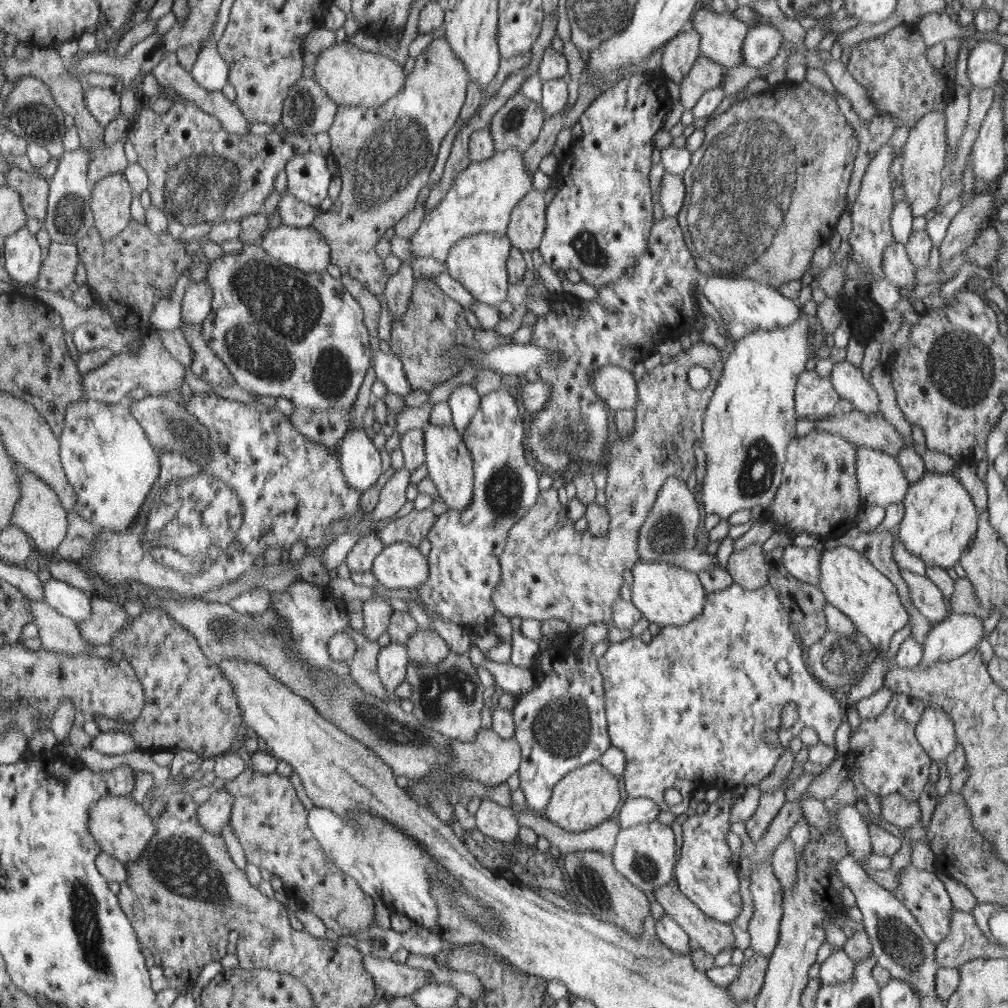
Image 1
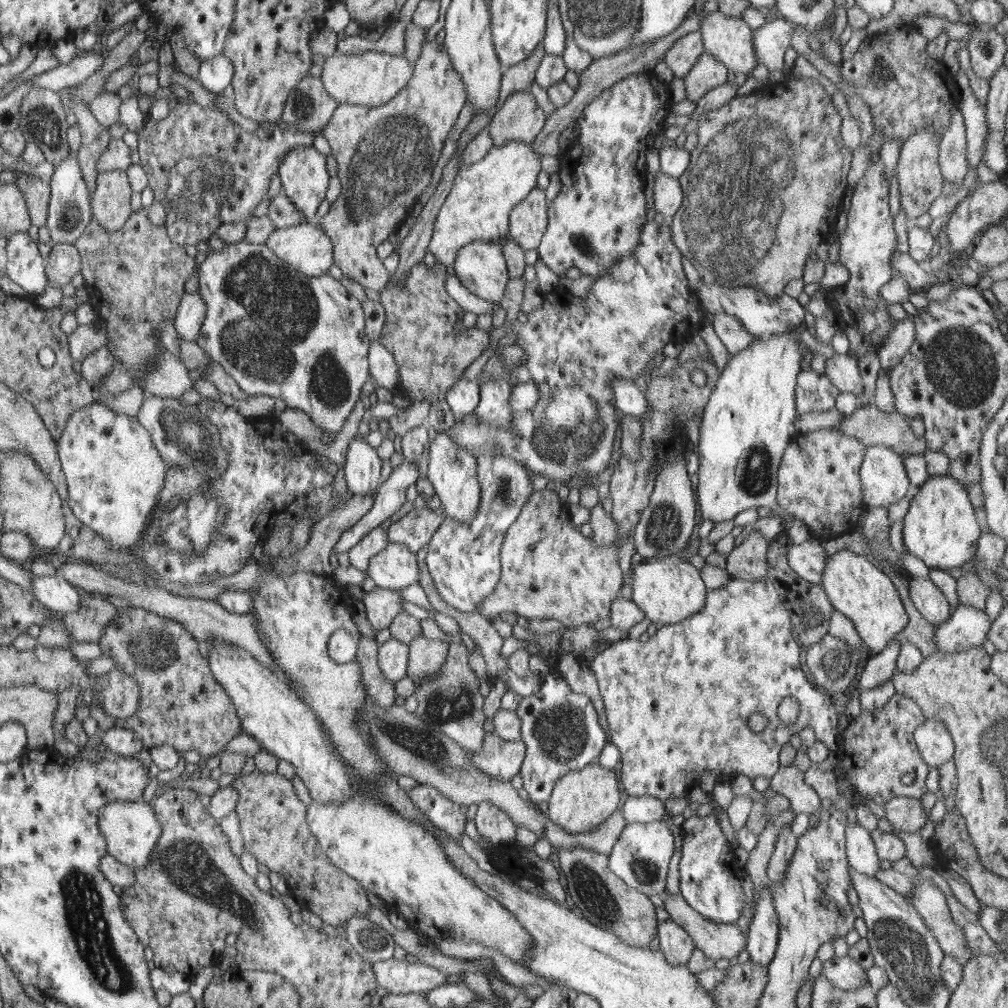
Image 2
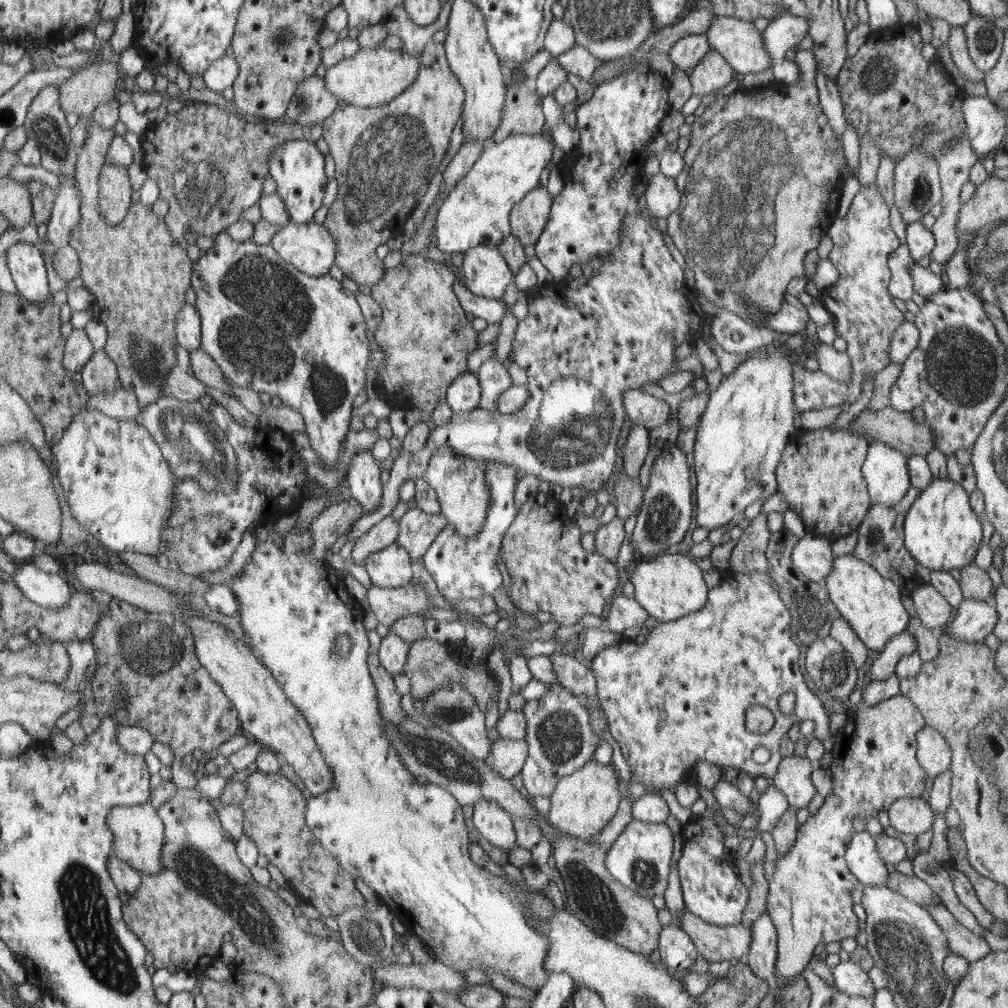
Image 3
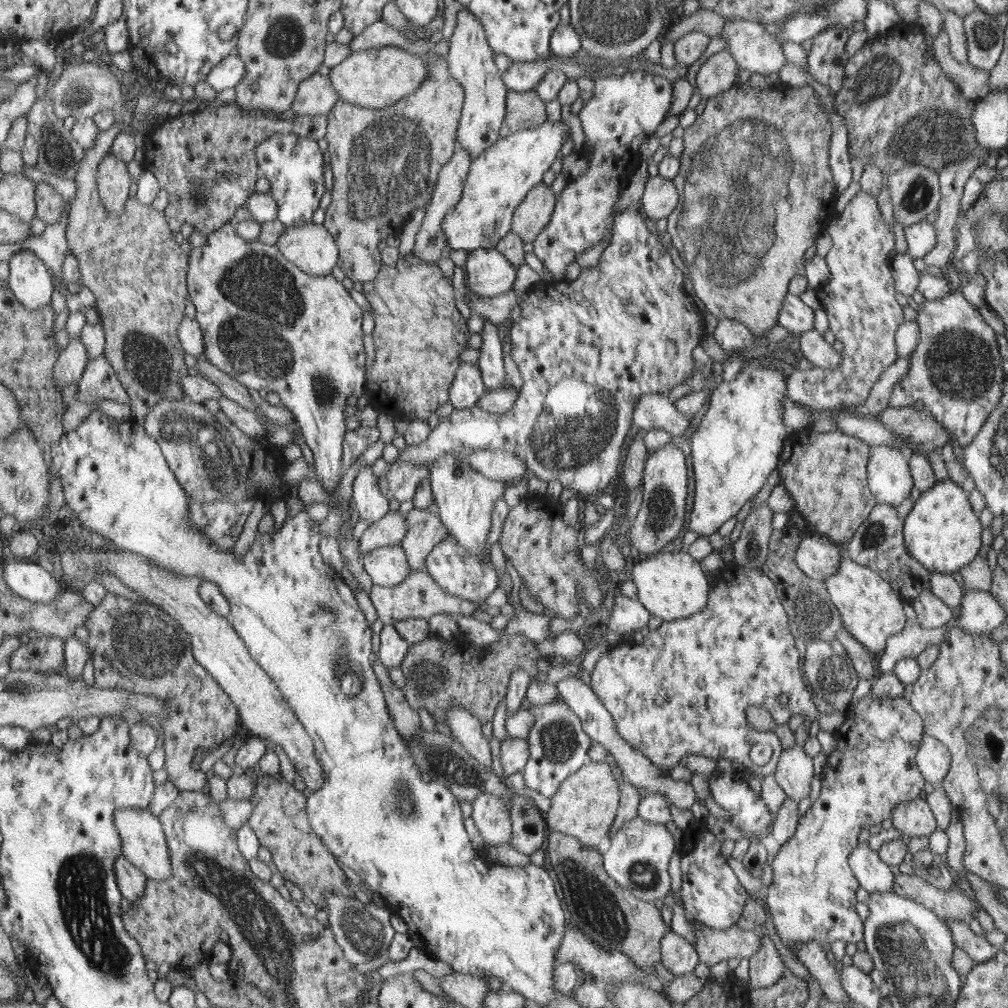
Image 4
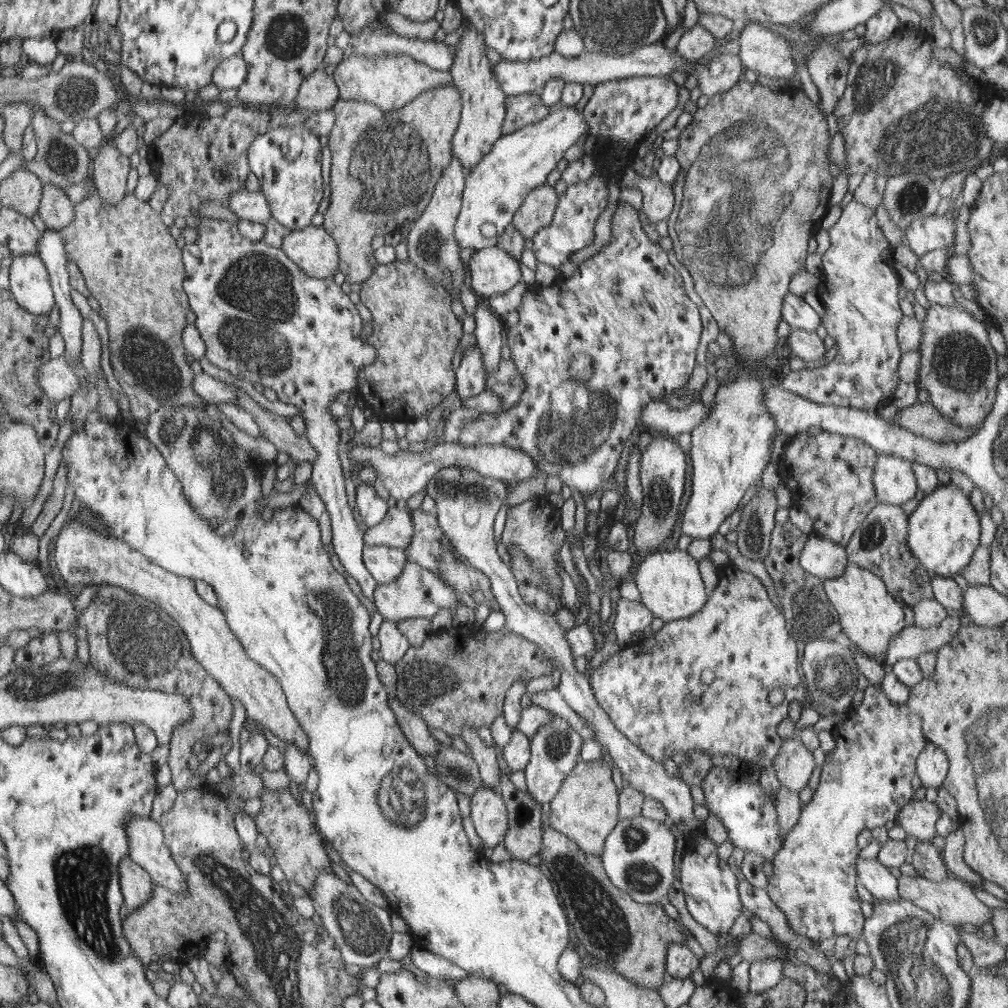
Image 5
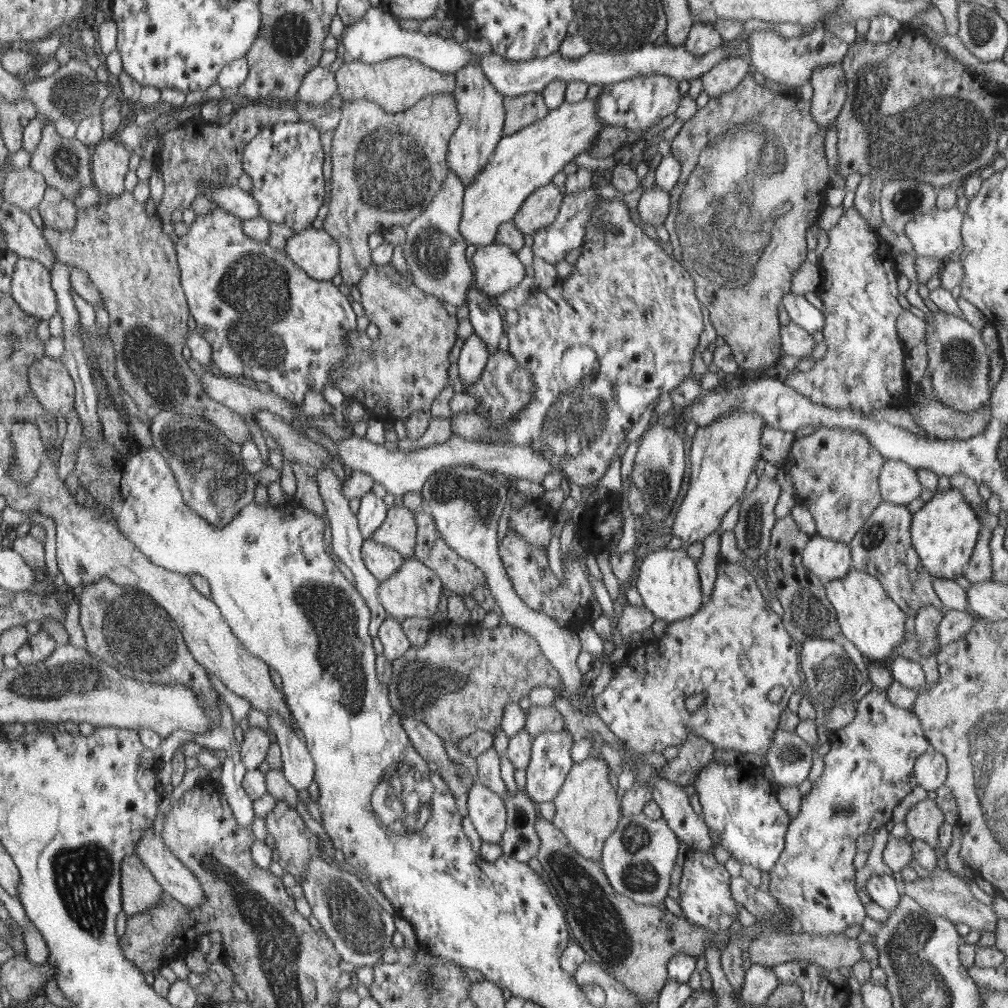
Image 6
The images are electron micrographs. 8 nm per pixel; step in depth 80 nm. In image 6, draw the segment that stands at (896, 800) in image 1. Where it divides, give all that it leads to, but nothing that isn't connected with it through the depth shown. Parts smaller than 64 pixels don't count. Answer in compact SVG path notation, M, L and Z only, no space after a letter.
M926 798L915 803L902 821L905 823L907 834L936 847L938 828L944 820L943 813L931 799Z

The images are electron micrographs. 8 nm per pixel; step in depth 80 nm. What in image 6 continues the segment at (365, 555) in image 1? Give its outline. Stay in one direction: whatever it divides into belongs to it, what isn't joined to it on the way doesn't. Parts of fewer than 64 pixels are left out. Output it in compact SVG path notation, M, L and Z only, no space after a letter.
M392 505L386 510L383 523L370 535L370 539L391 547L404 559L411 558L416 548L415 514L403 505Z

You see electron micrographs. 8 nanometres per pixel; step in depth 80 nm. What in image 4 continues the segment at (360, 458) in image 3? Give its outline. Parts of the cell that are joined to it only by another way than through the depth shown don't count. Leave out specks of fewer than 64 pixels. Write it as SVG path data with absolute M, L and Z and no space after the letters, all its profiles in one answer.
M369 466L359 467L352 483L352 495L359 518L373 523L387 512L388 495L381 494L377 487L377 477Z

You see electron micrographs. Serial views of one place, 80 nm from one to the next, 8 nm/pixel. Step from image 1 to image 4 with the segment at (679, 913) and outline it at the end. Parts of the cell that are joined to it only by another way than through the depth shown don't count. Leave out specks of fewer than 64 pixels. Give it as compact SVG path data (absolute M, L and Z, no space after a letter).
M694 922L694 949L708 968L733 957L749 958L761 945L761 938L753 931L739 930L735 925L727 930L709 930Z

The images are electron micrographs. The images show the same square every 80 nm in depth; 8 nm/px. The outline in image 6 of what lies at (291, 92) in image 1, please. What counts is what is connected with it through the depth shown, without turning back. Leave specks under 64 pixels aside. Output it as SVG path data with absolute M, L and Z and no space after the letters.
M314 66L304 74L295 99L306 104L325 104L335 94L335 81L328 68Z

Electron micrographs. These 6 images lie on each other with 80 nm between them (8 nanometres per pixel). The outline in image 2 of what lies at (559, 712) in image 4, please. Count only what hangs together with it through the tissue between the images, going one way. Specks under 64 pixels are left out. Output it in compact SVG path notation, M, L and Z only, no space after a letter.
M551 666L542 676L538 691L521 697L514 711L520 718L519 739L525 746L519 776L522 788L534 806L548 800L553 785L566 772L589 765L608 743L592 700L586 694L573 692L567 681Z

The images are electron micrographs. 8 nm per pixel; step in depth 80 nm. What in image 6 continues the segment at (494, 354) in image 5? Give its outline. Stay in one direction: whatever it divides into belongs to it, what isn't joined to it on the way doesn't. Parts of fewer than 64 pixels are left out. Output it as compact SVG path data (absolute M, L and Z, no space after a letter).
M475 286L470 287L466 303L472 332L487 343L488 354L493 354L498 350L497 342L503 334L503 322L497 312L498 304L495 304L493 297L479 291Z

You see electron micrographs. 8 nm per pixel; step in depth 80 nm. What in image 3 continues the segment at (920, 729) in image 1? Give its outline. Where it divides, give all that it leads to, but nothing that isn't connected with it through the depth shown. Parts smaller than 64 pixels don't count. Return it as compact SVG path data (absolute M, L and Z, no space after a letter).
M924 725L915 733L916 759L927 778L935 778L950 766L950 746L930 726Z

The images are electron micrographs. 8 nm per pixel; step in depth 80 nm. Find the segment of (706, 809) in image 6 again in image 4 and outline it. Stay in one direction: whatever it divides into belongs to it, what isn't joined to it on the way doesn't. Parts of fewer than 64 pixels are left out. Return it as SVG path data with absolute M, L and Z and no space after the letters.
M715 770L708 781L709 792L715 804L729 812L733 826L751 842L770 833L773 818L762 798L755 796L745 784L731 778L731 772Z

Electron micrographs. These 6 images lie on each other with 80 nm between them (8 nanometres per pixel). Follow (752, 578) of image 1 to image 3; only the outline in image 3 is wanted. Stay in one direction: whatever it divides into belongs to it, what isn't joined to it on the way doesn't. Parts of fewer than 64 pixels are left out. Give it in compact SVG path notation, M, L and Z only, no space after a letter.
M759 514L749 521L737 543L733 546L729 558L729 567L735 572L762 573L767 566L764 555L770 532L767 531L767 514Z

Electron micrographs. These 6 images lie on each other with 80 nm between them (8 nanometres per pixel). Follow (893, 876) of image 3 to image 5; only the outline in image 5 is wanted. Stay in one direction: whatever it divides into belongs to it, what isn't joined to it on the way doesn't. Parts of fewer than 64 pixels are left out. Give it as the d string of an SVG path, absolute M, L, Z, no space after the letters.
M951 874L943 881L929 881L919 875L916 877L901 875L897 878L897 893L899 899L910 901L913 905L932 914L934 918L955 928L965 924L980 927L986 922L991 922L990 908L977 900L973 887Z

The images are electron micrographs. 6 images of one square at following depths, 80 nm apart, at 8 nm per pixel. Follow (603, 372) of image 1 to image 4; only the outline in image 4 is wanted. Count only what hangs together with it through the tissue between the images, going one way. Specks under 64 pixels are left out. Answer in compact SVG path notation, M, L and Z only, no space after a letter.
M644 394L638 398L633 410L633 425L639 430L668 432L671 439L677 442L683 431L689 428L691 419L679 413L668 403L666 394Z

